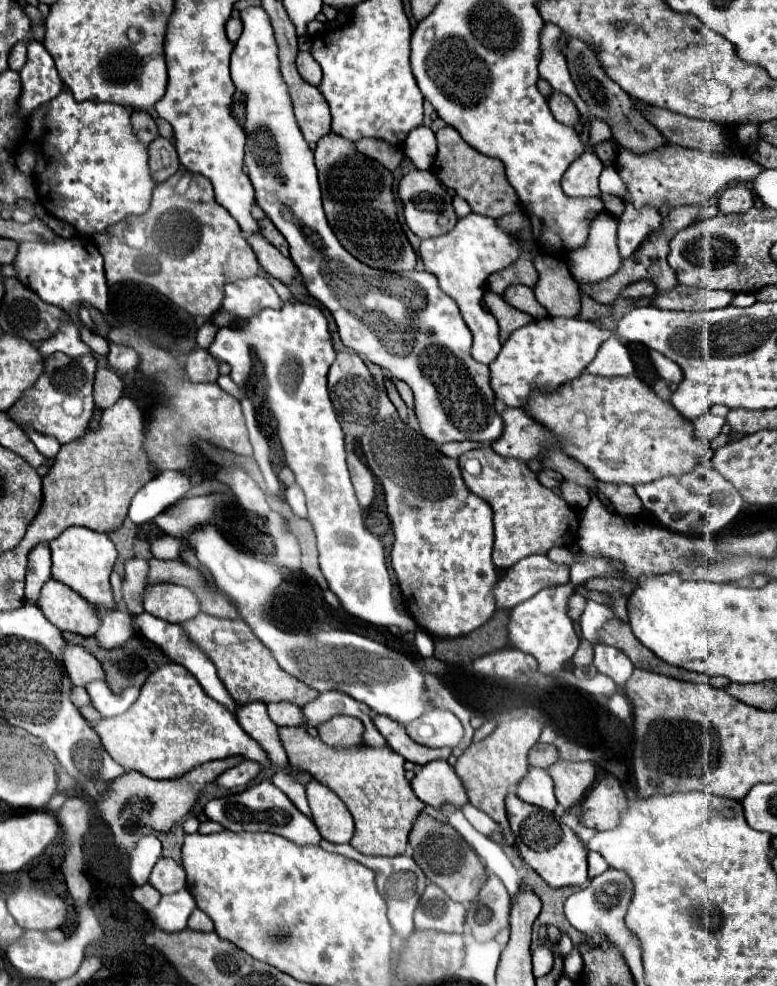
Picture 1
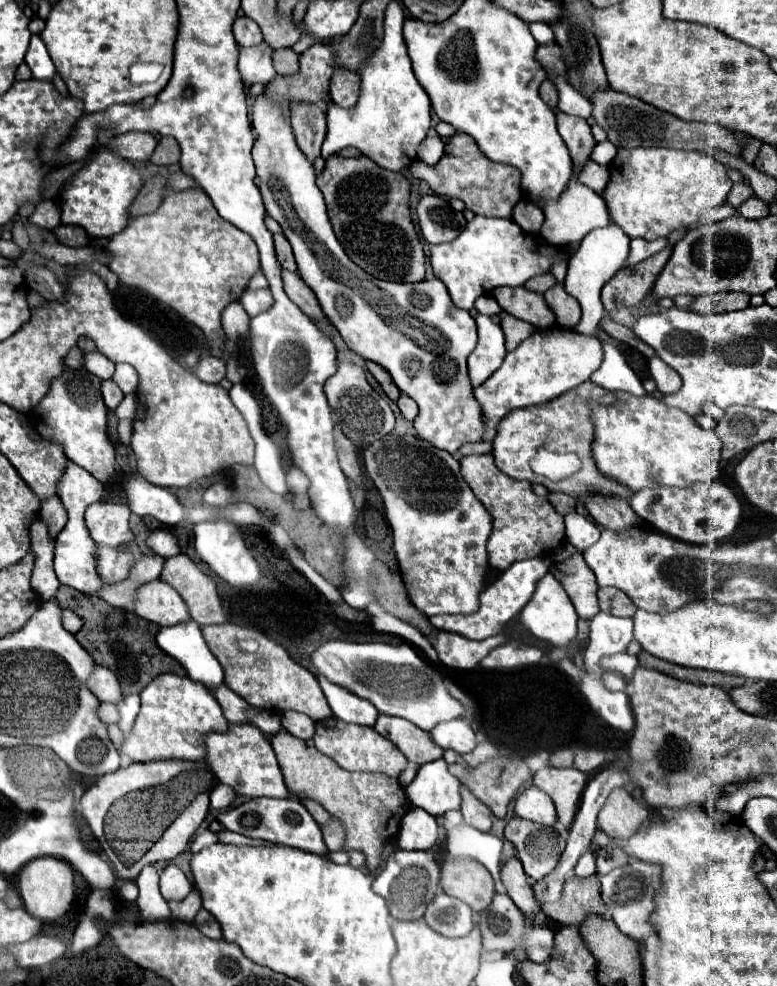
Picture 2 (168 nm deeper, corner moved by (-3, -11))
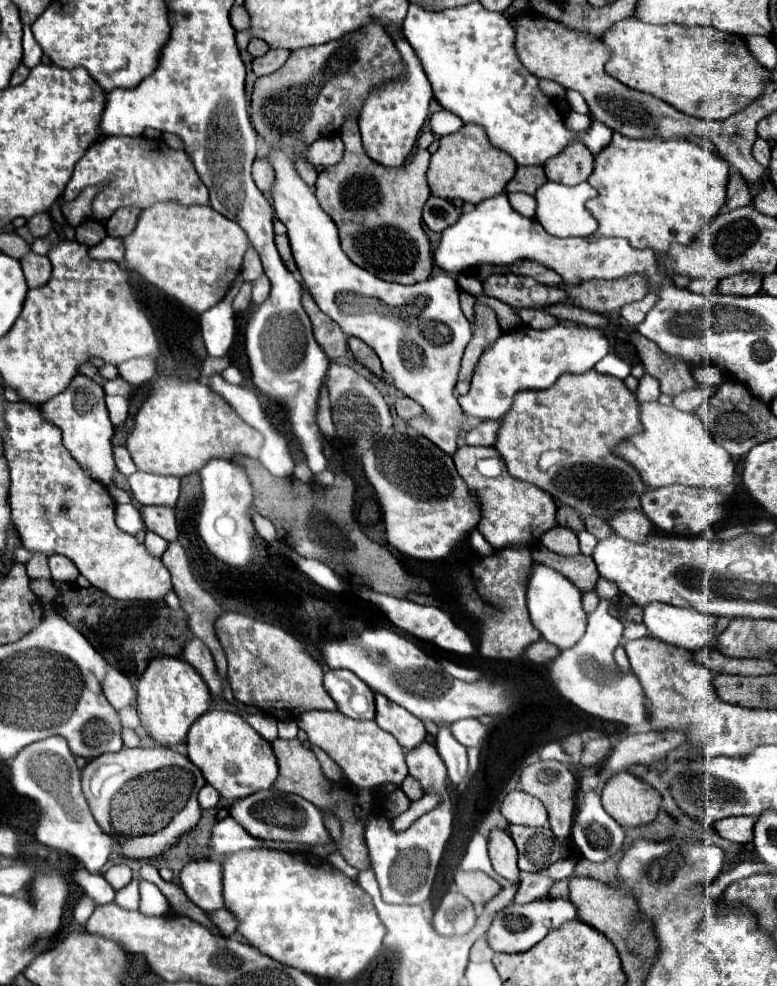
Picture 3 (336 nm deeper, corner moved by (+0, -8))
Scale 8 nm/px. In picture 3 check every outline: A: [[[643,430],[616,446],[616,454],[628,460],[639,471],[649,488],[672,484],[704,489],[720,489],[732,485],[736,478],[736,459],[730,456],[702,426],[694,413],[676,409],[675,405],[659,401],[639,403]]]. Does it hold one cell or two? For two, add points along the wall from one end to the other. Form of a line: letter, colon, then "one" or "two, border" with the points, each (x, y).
A: one

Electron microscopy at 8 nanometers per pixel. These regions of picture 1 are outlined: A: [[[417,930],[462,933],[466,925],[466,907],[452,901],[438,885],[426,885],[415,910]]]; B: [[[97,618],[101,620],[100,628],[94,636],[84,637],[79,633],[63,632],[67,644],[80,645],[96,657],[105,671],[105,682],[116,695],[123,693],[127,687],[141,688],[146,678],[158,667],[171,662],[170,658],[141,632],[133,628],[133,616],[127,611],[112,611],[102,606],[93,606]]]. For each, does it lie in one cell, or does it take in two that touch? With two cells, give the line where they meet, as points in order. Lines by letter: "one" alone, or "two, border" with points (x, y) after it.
A: one
B: two, border (136, 631), (122, 645), (107, 648), (93, 637)

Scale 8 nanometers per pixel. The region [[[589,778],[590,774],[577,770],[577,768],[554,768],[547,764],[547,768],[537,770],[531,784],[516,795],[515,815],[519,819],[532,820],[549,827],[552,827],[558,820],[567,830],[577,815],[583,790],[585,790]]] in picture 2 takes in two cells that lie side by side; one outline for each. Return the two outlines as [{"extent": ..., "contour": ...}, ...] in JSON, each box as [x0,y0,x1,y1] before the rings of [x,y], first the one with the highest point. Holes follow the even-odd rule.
[{"extent":[531,764,590,830],"contour":[[[547,764],[535,772],[531,784],[544,790],[554,802],[557,818],[566,830],[571,827],[579,810],[583,790],[589,781],[590,774],[574,767],[554,768]]]},{"extent":[514,784,558,827],"contour":[[[529,784],[526,789],[520,791],[514,804],[514,812],[519,819],[532,820],[549,827],[558,820],[553,800],[535,785]]]}]

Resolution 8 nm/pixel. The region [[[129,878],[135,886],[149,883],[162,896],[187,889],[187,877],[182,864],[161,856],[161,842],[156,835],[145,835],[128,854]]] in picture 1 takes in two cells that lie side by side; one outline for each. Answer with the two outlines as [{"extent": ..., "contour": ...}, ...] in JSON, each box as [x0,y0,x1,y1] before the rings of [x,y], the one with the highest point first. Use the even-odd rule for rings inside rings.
[{"extent":[128,835,161,886],"contour":[[[145,835],[128,854],[129,878],[135,886],[149,883],[150,874],[154,865],[161,856],[161,842],[156,835]]]},{"extent":[149,857,187,896],"contour":[[[162,857],[152,868],[149,884],[162,896],[171,895],[187,889],[187,877],[182,864],[174,859]]]}]

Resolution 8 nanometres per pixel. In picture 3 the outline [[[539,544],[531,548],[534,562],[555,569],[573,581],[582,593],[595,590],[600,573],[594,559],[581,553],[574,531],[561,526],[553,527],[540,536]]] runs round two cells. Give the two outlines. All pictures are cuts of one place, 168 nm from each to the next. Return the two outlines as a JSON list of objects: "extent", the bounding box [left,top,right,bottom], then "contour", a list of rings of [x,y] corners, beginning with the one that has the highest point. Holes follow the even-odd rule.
[{"extent":[539,526,581,556],"contour":[[[556,526],[549,531],[545,531],[544,535],[540,536],[539,544],[553,551],[553,553],[564,556],[581,553],[576,533],[566,527]]]},{"extent":[531,545,600,593],"contour":[[[542,545],[531,548],[531,554],[534,562],[555,569],[561,575],[573,581],[582,593],[595,590],[600,573],[598,573],[596,563],[594,563],[591,556],[583,555],[582,553],[564,556],[553,553],[553,551],[546,549]]]}]

